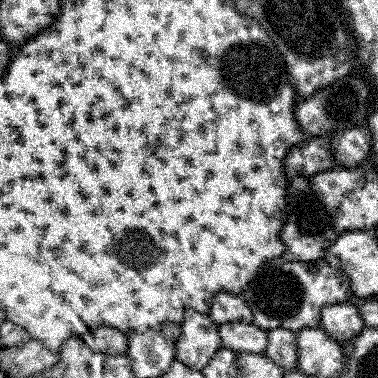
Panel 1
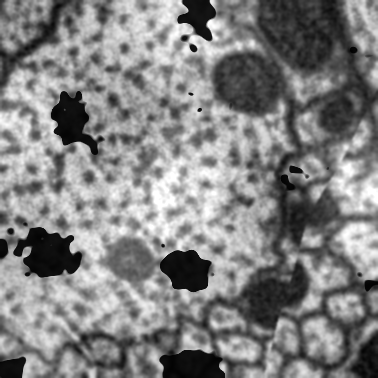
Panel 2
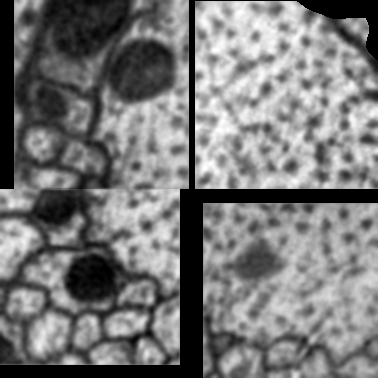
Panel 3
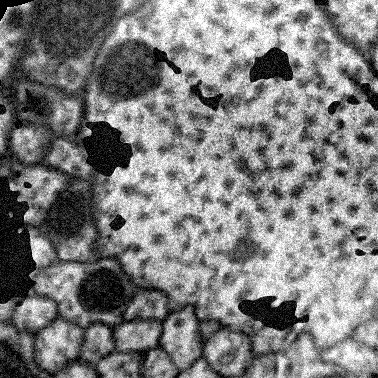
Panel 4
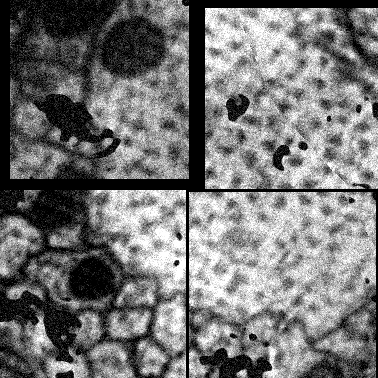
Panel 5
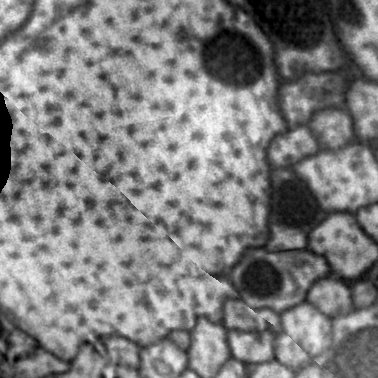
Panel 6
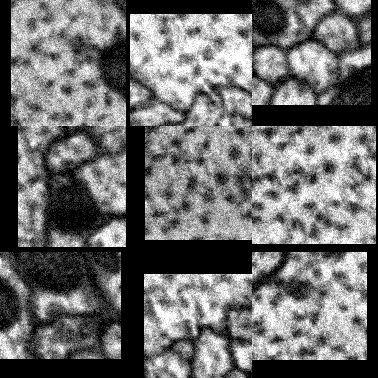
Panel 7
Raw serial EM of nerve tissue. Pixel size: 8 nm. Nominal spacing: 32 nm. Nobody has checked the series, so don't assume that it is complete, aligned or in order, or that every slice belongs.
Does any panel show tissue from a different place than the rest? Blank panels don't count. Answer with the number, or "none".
none

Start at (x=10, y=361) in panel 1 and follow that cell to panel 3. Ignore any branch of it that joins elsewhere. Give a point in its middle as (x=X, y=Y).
(x=363, y=371)

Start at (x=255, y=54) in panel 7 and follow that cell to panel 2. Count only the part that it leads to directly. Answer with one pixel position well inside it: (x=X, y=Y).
(x=286, y=334)

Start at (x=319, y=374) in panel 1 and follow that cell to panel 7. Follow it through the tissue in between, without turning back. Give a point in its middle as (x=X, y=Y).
(x=313, y=62)

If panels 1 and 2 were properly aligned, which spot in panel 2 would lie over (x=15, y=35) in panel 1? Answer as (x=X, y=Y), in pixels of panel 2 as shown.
(x=11, y=46)

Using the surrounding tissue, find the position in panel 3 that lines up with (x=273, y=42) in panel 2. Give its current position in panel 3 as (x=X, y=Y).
(x=113, y=30)

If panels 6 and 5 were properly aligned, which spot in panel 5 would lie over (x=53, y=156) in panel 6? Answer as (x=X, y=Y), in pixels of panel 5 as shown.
(x=361, y=165)

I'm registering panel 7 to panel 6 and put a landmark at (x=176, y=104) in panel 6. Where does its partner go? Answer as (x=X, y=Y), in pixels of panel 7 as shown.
(x=75, y=114)

